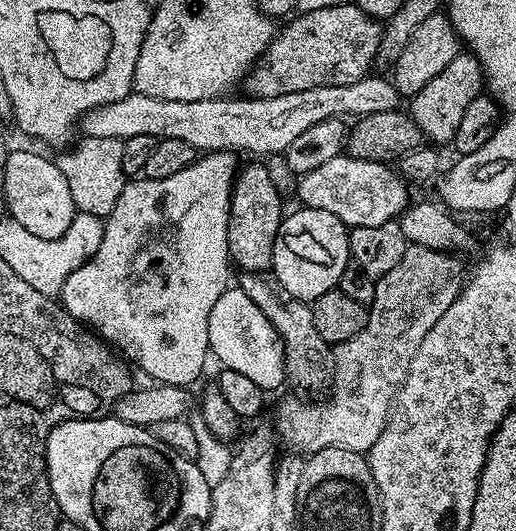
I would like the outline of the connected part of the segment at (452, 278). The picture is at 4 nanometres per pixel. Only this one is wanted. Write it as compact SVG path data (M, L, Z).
M409 244L402 256L402 260L398 260L398 264L394 268L390 268L390 272L386 272L386 276L378 279L376 291L374 292L374 300L372 301L372 305L368 307L366 328L362 328L362 332L358 332L350 340L335 343L334 349L331 351L330 379L332 378L333 384L336 385L336 395L329 402L322 403L321 406L315 406L312 402L303 402L300 398L288 398L276 410L276 430L292 445L289 447L293 451L315 452L321 450L323 446L337 446L338 448L346 448L350 452L367 455L368 450L374 448L374 443L378 440L378 436L382 436L382 428L386 428L388 413L392 410L392 401L396 398L396 394L400 390L400 385L404 383L404 377L410 368L410 360L414 360L414 352L418 352L418 344L422 344L422 340L426 340L426 332L430 332L430 328L434 328L434 324L438 324L438 320L442 320L442 312L446 312L446 308L450 308L450 304L454 304L454 300L460 295L462 283L466 278L466 270L464 274L464 266L459 260L461 261L455 253L449 252L448 250L435 250L434 248Z

